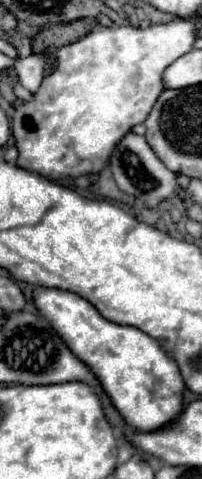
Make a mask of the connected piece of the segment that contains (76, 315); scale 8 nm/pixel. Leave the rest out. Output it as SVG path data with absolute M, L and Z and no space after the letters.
M38 288L34 292L38 312L50 320L64 344L80 358L96 376L102 392L120 412L126 426L136 434L156 432L168 426L184 410L182 394L186 390L176 362L172 362L160 344L134 326L114 324L98 314L98 310L78 294L54 288Z

